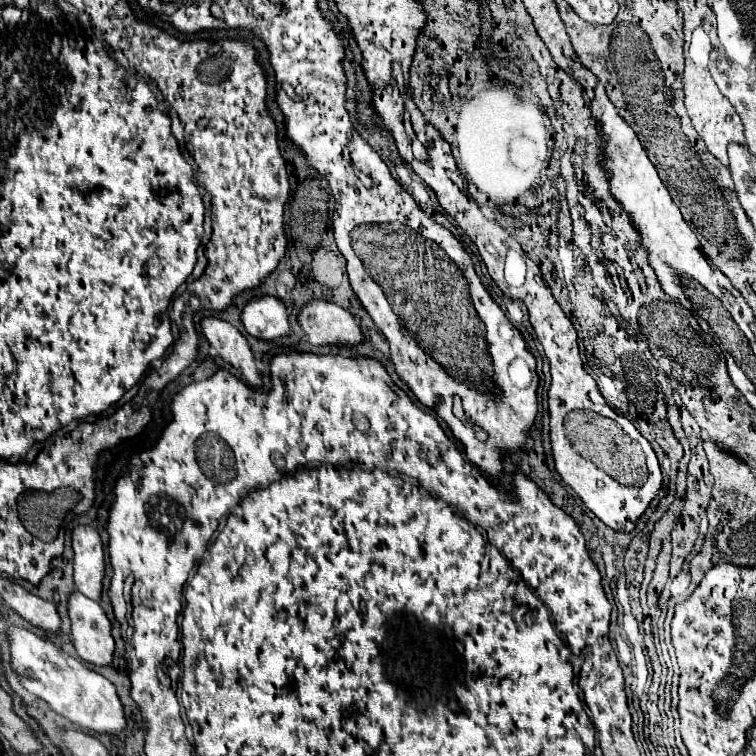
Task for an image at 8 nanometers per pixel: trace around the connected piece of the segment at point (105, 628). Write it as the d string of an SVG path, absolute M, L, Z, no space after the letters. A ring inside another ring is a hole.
M73 591L69 593L67 609L71 619L71 643L77 655L93 665L109 665L115 643L103 607L79 591Z

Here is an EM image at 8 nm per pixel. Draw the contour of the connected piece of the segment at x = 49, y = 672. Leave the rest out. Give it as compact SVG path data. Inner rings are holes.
M9 625L5 633L9 639L11 667L29 693L49 703L49 707L67 721L91 733L119 733L125 727L123 705L115 693L115 687L103 675L63 653L51 639L41 637L31 629Z

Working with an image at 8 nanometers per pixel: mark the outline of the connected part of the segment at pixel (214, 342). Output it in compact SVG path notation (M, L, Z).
M203 317L201 331L209 345L223 357L225 363L233 365L249 385L261 387L261 375L255 367L251 347L247 339L231 323L217 317Z

